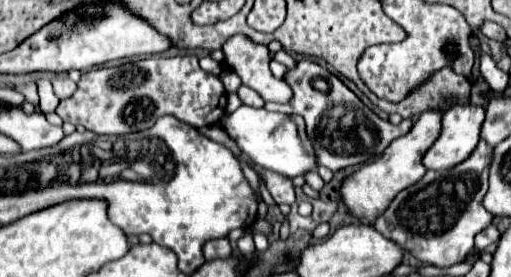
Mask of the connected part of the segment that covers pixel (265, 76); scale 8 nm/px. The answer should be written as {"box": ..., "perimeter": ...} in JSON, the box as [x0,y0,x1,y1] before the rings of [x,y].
{"box":[223,35,291,103],"perimeter":[[[235,35],[223,45],[225,65],[233,69],[243,85],[255,89],[265,101],[289,103],[291,87],[283,79],[275,79],[269,69],[269,49],[265,45],[253,43],[247,35]]]}

